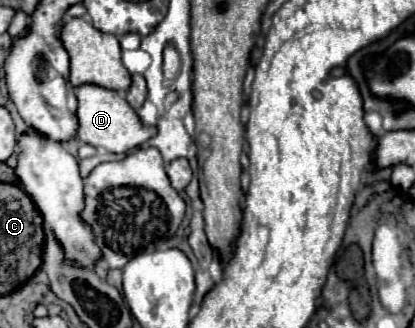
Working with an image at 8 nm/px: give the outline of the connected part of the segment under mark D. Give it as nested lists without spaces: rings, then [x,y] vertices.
[[[82,84],[76,88],[76,96],[78,96],[76,138],[80,142],[92,144],[92,146],[102,146],[108,152],[124,154],[124,152],[140,146],[142,142],[146,142],[152,136],[152,132],[142,126],[138,114],[128,106],[126,98],[120,92],[114,92],[114,90],[96,86],[96,84]]]

